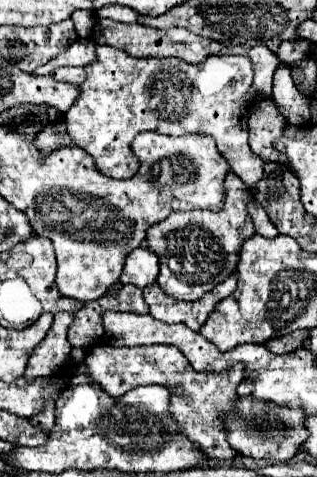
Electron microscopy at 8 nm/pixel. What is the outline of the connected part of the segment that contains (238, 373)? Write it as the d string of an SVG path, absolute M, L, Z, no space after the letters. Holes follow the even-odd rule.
M155 344L155 346L135 346L135 348L115 348L115 346L93 346L85 360L81 362L87 366L93 380L97 380L103 390L109 392L109 396L121 396L131 388L137 388L141 384L159 384L165 386L171 396L169 412L179 422L181 432L197 442L205 456L209 460L231 460L235 458L235 452L227 444L223 422L219 420L221 410L233 410L237 392L235 388L243 380L245 366L235 364L225 374L215 372L197 372L191 368L183 352L179 352L175 346L167 344ZM175 390L183 390L181 394L175 394Z

